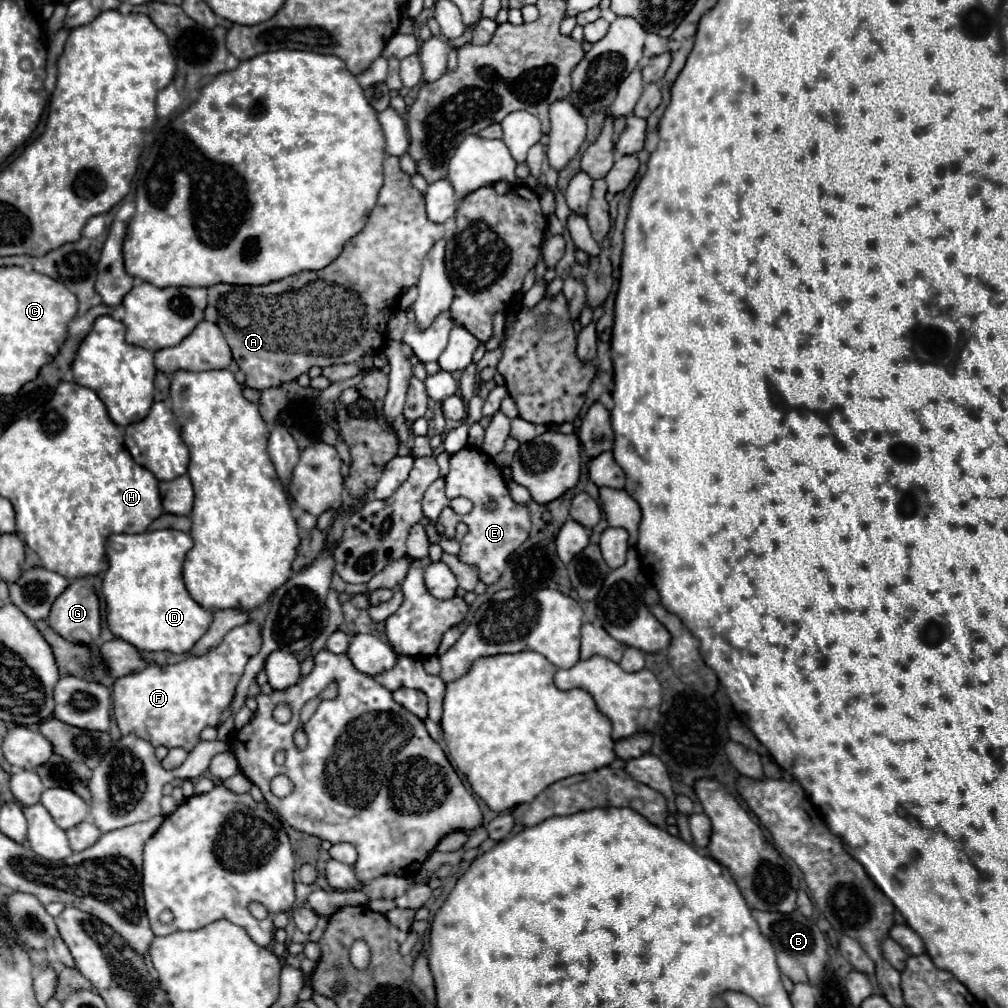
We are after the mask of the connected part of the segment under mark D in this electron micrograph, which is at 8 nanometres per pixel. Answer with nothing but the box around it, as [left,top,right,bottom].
[102,529,212,653]

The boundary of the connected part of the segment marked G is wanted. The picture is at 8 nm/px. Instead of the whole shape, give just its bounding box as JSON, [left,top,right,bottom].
[46,577,100,645]

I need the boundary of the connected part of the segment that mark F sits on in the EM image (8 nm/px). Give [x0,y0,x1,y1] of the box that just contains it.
[112,621,260,751]

